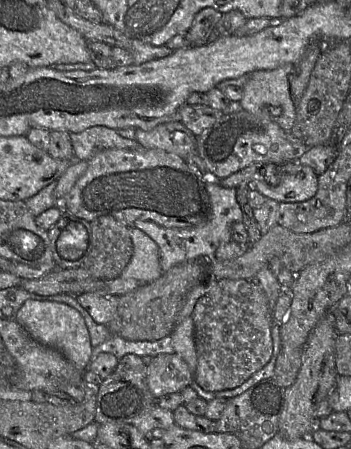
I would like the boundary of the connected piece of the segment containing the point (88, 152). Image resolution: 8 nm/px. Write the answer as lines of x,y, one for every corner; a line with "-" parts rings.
93,126
79,133
70,133
73,160
91,159
105,149
140,150
143,147
135,139
121,137
116,130
105,126

